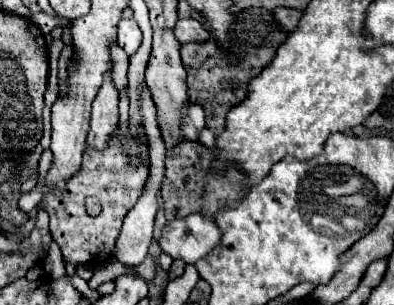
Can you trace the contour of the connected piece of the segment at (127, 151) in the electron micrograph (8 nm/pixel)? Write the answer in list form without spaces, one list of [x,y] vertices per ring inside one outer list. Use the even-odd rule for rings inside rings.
[[[120,131],[104,151],[92,151],[86,147],[82,169],[68,181],[64,193],[54,191],[44,199],[44,207],[50,215],[50,233],[52,239],[60,245],[62,255],[72,265],[100,265],[114,255],[116,239],[120,235],[124,215],[134,207],[138,197],[142,195],[142,187],[148,177],[148,167],[138,165],[146,163],[148,157],[144,153],[144,145],[136,145],[132,133],[124,137]],[[94,195],[102,203],[102,213],[98,217],[90,217],[84,209],[84,197]]]

